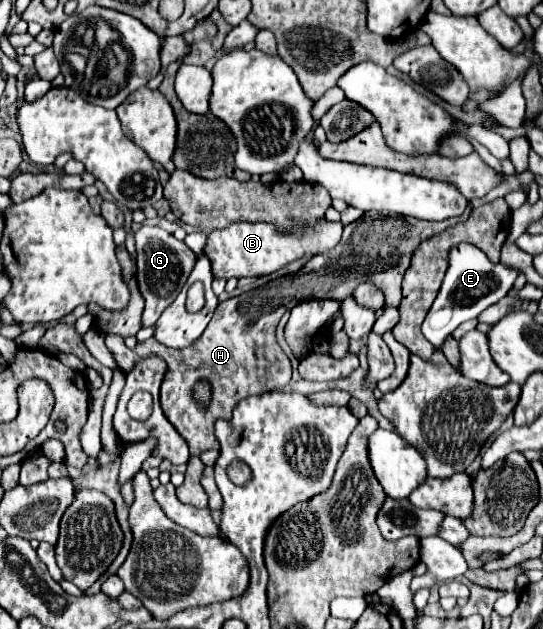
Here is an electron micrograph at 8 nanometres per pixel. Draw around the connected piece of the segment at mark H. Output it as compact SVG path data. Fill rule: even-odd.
M467 207L463 217L447 219L441 223L421 221L413 217L403 217L395 213L367 211L361 219L345 225L341 241L325 255L313 255L303 269L293 275L269 281L263 287L247 291L243 295L225 299L219 303L211 323L203 335L183 351L163 347L155 339L137 343L135 349L127 349L123 337L107 335L105 345L117 361L117 369L129 373L139 359L147 355L159 355L167 363L167 373L161 385L161 409L179 435L187 441L191 455L199 455L205 449L219 449L213 435L213 423L217 419L231 417L233 407L251 395L269 393L283 389L291 381L291 361L275 341L277 321L285 311L309 299L339 299L355 291L359 283L375 283L385 293L385 303L397 307L401 301L401 279L411 265L411 255L419 243L441 233L443 229L465 221L471 207ZM197 381L209 381L211 401L207 407L199 407L193 397L193 385Z

